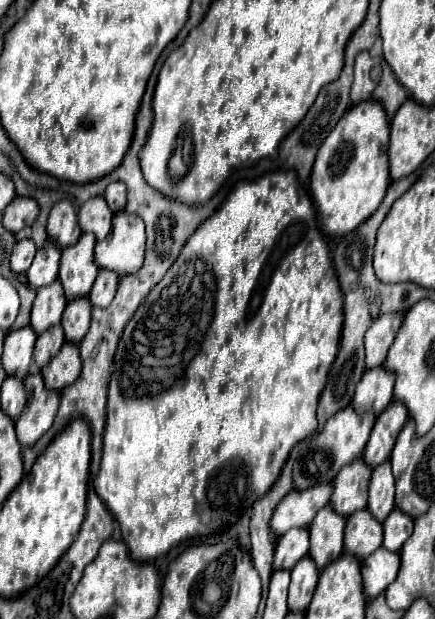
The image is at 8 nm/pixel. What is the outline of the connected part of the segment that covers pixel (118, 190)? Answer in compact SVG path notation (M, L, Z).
M111 182L105 190L105 202L107 206L111 208L111 212L121 212L125 208L125 200L127 200L127 194L125 194L125 186L123 182Z

